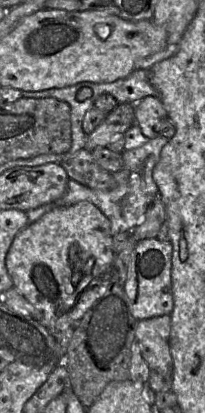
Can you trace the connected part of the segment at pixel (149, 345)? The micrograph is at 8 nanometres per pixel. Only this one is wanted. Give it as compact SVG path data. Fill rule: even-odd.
M169 315L138 320L135 339L139 343L142 357L150 370L162 375L173 373L173 360L170 352L169 337L171 318Z

